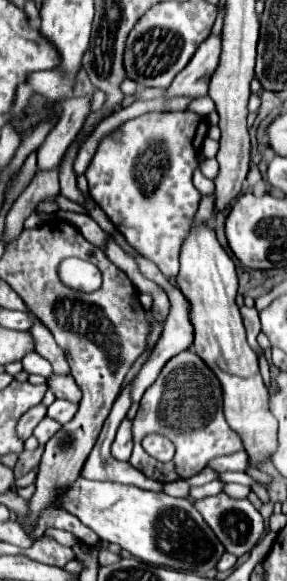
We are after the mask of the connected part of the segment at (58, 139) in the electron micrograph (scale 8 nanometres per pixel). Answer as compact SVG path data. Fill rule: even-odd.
M68 97L62 103L62 119L38 149L38 171L50 171L60 165L66 149L76 139L88 113L90 97Z

